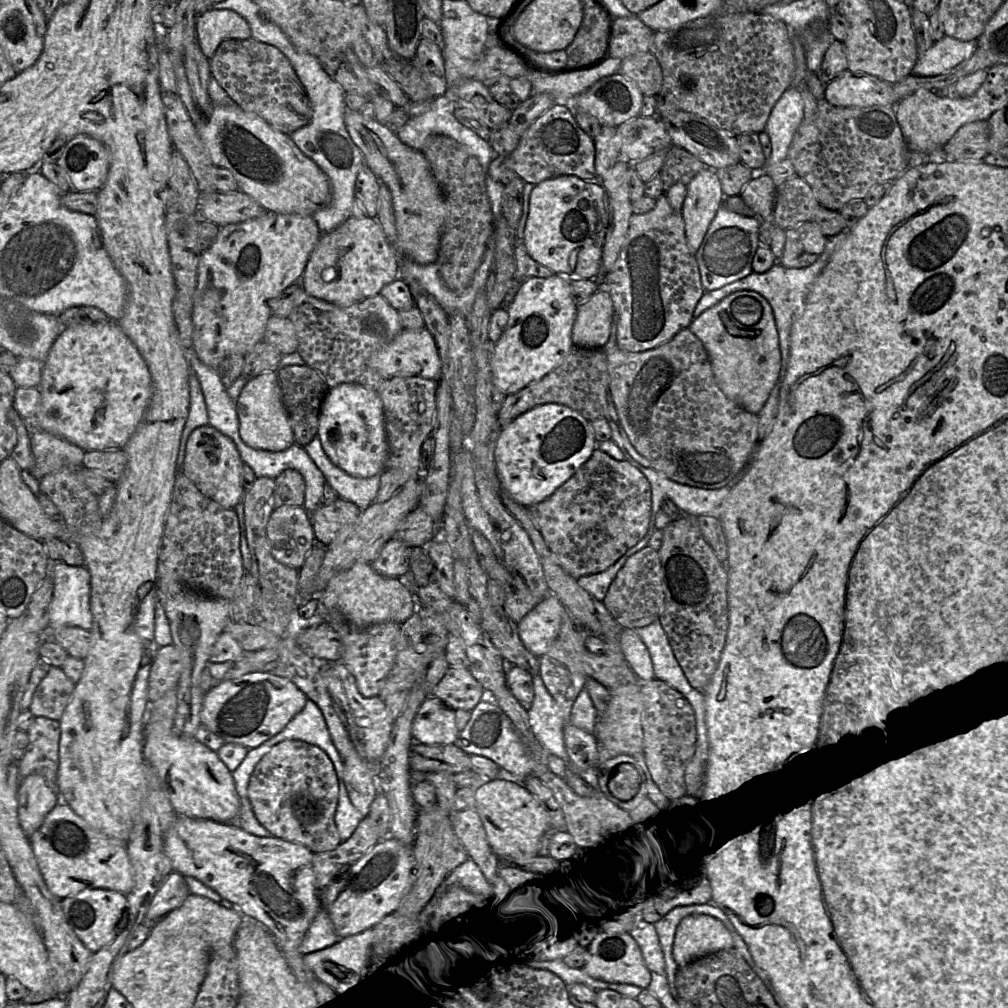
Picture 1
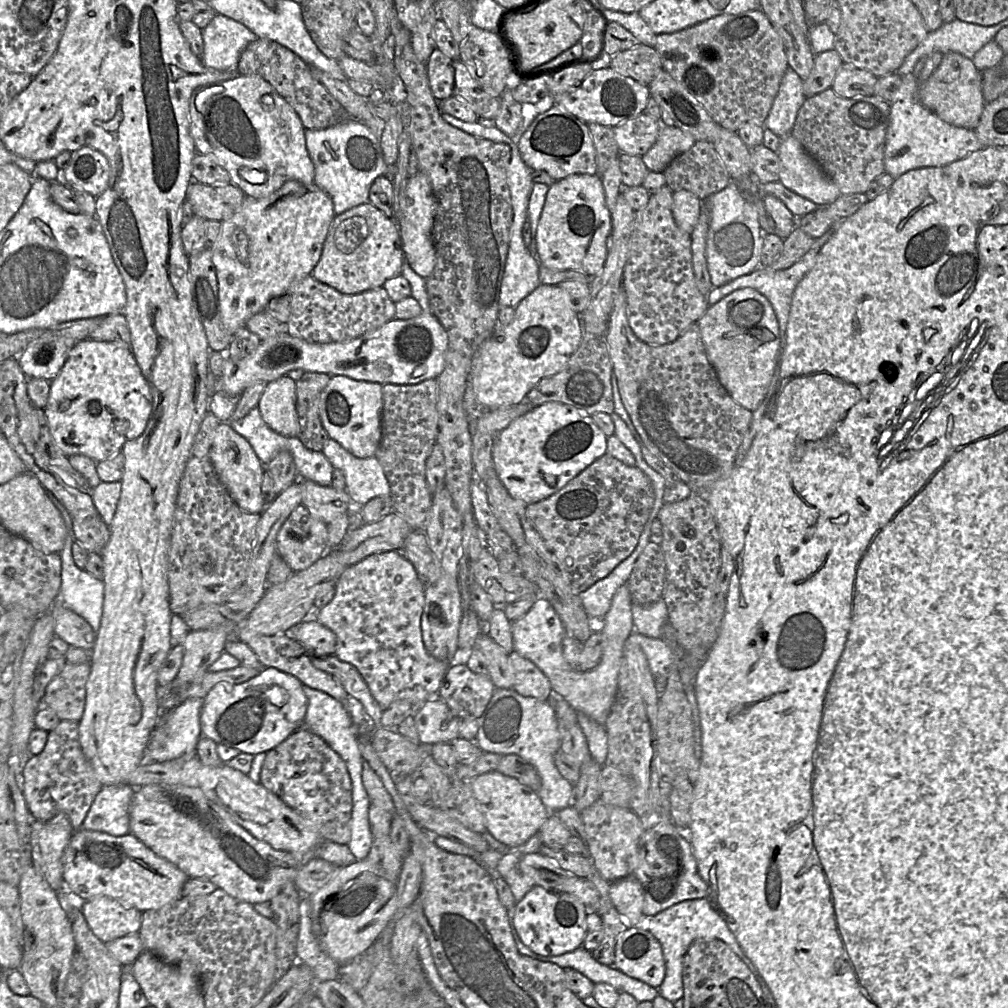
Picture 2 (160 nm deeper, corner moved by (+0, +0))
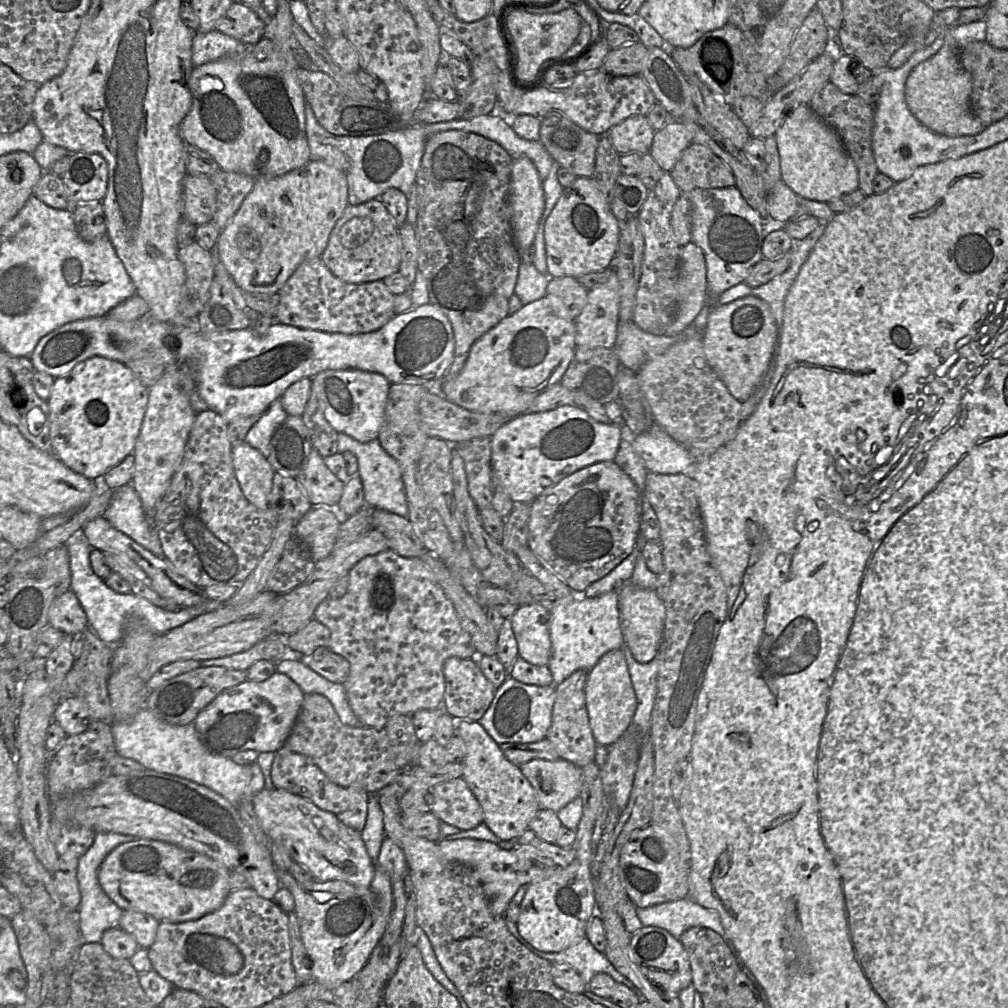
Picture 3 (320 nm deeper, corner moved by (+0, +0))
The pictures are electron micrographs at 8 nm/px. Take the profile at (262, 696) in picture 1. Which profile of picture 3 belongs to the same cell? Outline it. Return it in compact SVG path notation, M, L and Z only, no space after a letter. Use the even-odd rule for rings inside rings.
M276 671L265 681L246 679L223 690L198 713L193 724L210 754L231 758L245 750L276 752L284 746L293 729L304 695L290 677Z

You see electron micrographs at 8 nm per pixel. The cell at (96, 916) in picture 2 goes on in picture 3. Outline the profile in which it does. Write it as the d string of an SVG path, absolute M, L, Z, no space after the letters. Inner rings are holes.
M125 910L118 927L132 935L140 948L149 949L155 941L159 923L148 914Z

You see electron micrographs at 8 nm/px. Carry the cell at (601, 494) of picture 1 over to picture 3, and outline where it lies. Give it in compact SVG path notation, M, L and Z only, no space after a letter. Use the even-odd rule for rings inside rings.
M603 461L586 466L571 475L566 476L556 485L547 488L530 503L527 545L553 573L565 582L574 594L583 594L589 585L608 574L613 568L622 562L635 547L641 521L641 495L641 491L637 488L635 483L614 461Z

